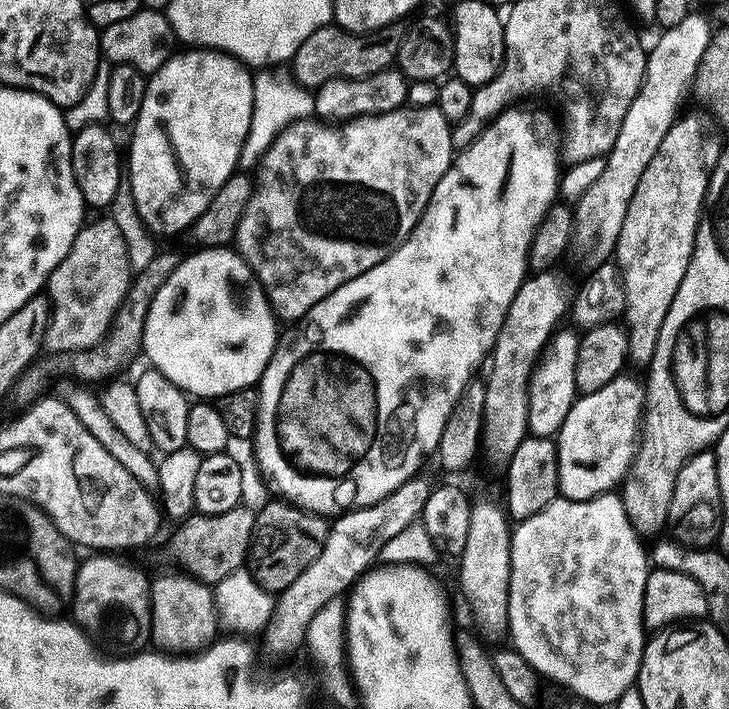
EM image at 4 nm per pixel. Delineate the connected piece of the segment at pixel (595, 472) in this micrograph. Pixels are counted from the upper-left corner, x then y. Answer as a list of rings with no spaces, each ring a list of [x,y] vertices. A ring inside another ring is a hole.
[[[621,374],[602,390],[577,395],[570,414],[555,437],[558,458],[559,495],[566,500],[592,500],[611,493],[625,479],[636,455],[642,419],[644,390],[641,381]]]

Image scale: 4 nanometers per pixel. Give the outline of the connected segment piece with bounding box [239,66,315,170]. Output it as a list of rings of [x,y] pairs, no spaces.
[[[273,67],[264,68],[253,77],[252,85],[252,114],[251,114],[251,126],[248,131],[248,136],[244,141],[243,150],[240,151],[240,162],[239,167],[244,170],[253,169],[260,156],[262,156],[265,150],[273,143],[277,134],[281,129],[288,127],[289,124],[298,120],[299,118],[306,118],[315,113],[315,97],[311,91],[300,85],[295,77],[288,71],[288,73],[282,69],[285,67]]]

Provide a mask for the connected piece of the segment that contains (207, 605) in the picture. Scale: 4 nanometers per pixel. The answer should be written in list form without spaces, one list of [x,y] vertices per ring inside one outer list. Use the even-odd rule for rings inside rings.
[[[187,574],[160,576],[150,584],[152,639],[161,653],[196,654],[217,639],[218,619],[213,589]]]

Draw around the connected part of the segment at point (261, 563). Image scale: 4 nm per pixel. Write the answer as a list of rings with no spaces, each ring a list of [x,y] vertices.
[[[287,502],[268,504],[261,512],[255,513],[256,521],[252,527],[252,544],[248,547],[246,568],[251,573],[254,582],[262,590],[271,594],[279,594],[318,558],[321,537],[315,536],[308,529],[305,513]]]

